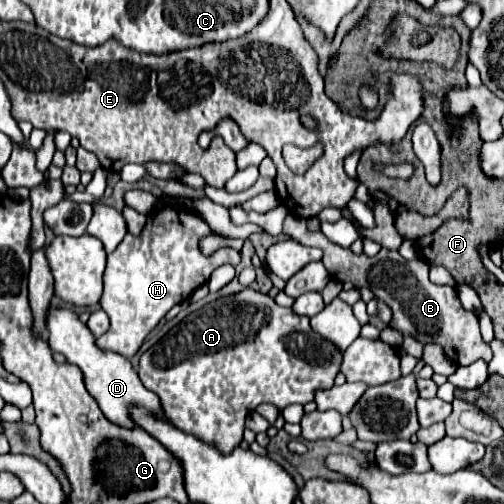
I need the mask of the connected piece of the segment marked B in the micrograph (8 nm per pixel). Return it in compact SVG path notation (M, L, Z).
M375 201L374 218L376 226L373 230L363 230L363 234L375 242L379 242L383 248L377 256L369 258L365 254L357 256L351 252L351 248L343 248L327 240L321 232L310 232L304 226L306 219L291 212L286 216L283 223L283 233L306 246L317 246L323 250L323 266L327 268L329 276L339 282L353 282L355 288L367 286L375 298L383 300L393 310L391 326L395 326L401 334L411 334L419 342L435 342L443 346L445 354L459 362L459 366L473 364L475 360L491 360L491 348L483 342L479 332L479 318L473 312L463 310L457 290L453 294L451 286L437 286L429 280L429 266L427 262L415 258L405 260L399 252L399 246L403 244L403 238L397 234L397 228L393 226L393 214L387 202Z

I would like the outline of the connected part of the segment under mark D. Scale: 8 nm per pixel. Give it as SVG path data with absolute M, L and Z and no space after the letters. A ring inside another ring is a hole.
M49 310L49 316L47 316L47 330L49 330L49 346L53 352L61 352L67 362L75 364L81 368L83 376L85 376L85 386L89 390L89 394L97 400L97 404L101 406L103 414L123 426L123 428L139 428L135 422L133 422L133 416L129 414L129 408L131 406L141 406L145 408L149 414L153 414L155 418L161 418L165 420L165 414L161 410L161 400L157 398L157 394L153 394L151 390L147 390L137 372L133 370L133 366L127 366L127 368L121 368L121 362L129 362L127 358L123 358L121 354L115 354L115 352L103 352L95 346L95 338L93 334L89 332L89 328L85 324L79 322L77 314L71 312L71 310Z

